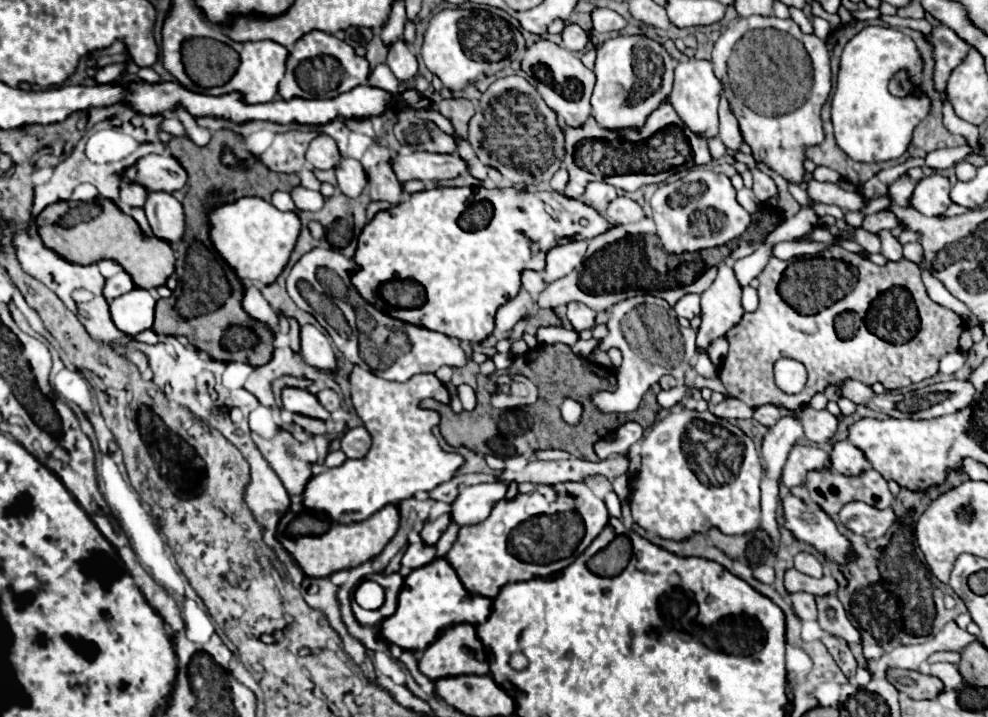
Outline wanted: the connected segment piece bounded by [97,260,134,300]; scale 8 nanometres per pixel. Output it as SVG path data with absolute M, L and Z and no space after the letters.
M101 260L97 263L101 274L104 276L104 298L106 300L114 300L126 292L130 292L134 288L134 282L130 280L130 276L121 268L117 272L111 271L112 260Z

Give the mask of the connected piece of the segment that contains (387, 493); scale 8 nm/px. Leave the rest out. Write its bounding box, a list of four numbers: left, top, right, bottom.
[302,366,464,524]

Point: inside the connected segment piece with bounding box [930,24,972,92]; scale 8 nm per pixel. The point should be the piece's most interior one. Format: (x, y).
(949, 50)

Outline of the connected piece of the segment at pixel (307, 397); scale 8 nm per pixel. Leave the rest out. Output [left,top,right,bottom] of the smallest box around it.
[282,388,330,422]

